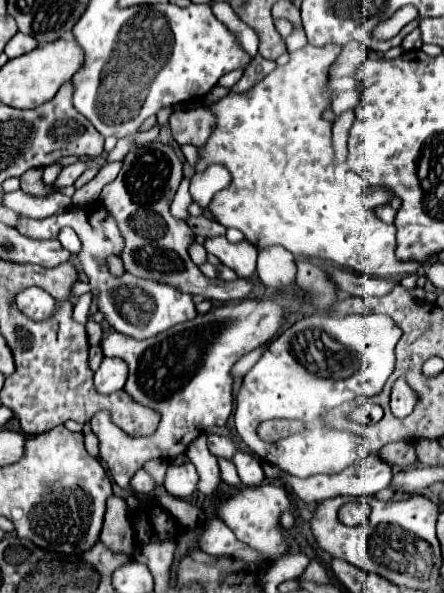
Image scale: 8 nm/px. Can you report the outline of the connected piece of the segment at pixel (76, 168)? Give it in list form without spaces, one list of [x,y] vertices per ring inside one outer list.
[[[81,161],[63,167],[63,171],[59,173],[59,177],[57,177],[57,181],[55,181],[55,187],[61,189],[61,187],[67,187],[67,185],[73,185],[75,179],[77,179],[85,169],[87,169],[87,163],[81,163]]]

